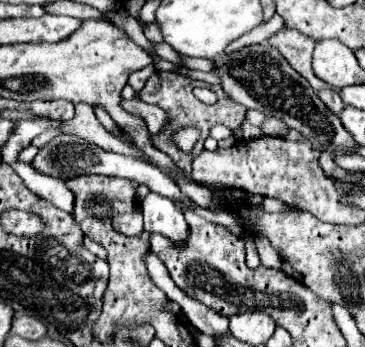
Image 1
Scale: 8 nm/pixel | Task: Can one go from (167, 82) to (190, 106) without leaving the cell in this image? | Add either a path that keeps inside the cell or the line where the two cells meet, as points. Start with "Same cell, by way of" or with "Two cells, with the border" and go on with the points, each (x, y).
Same cell, by way of (176, 96)

